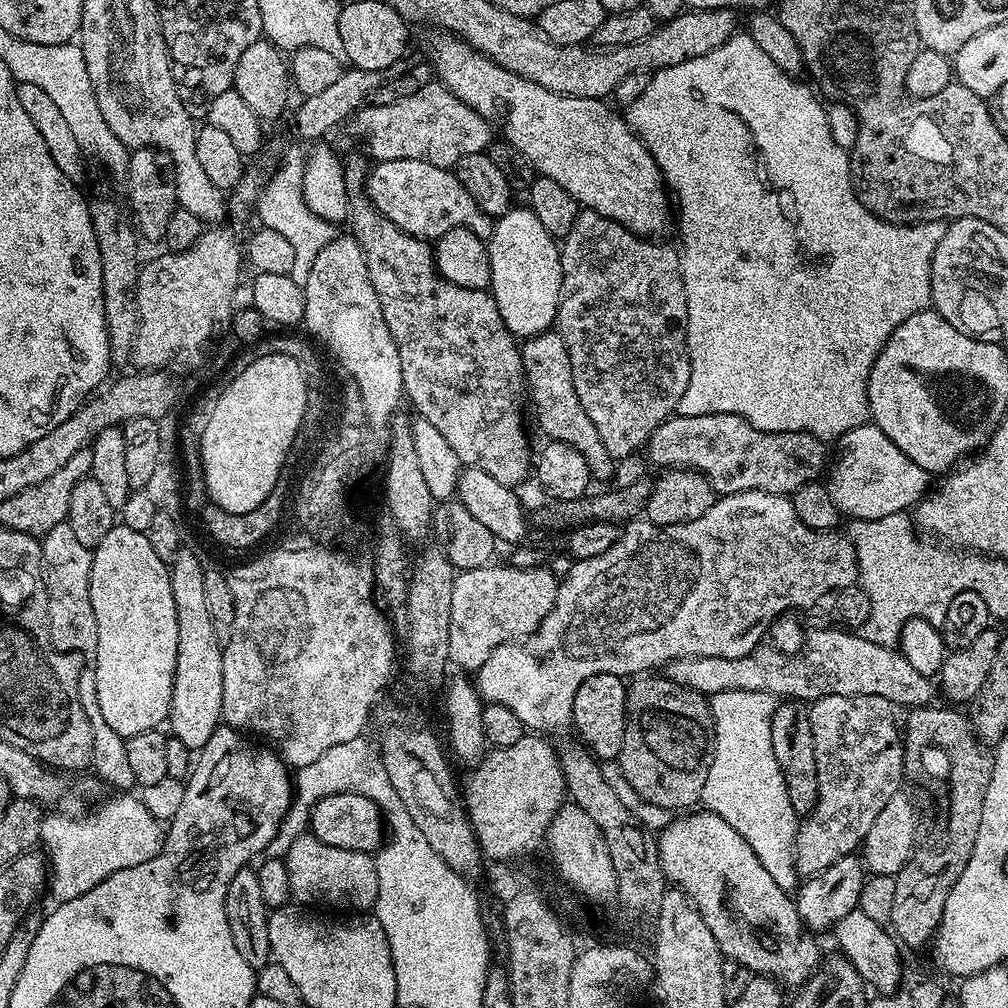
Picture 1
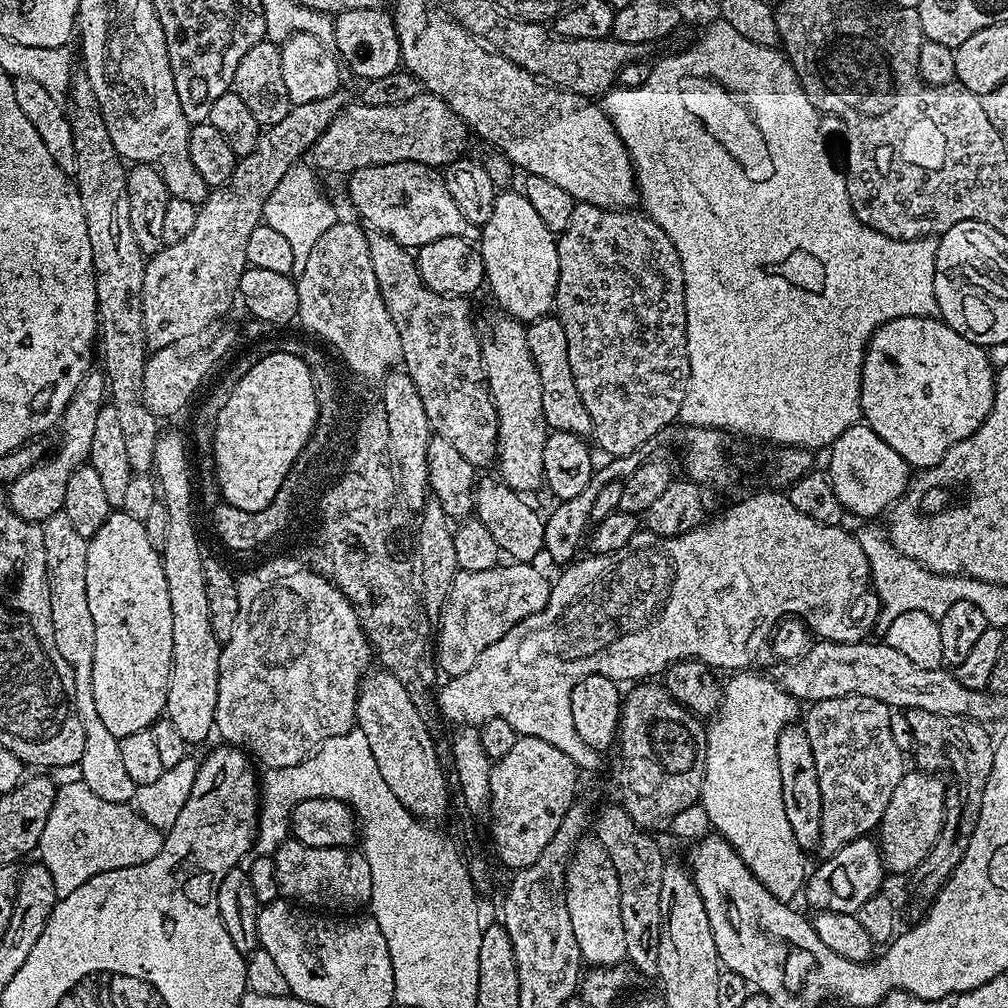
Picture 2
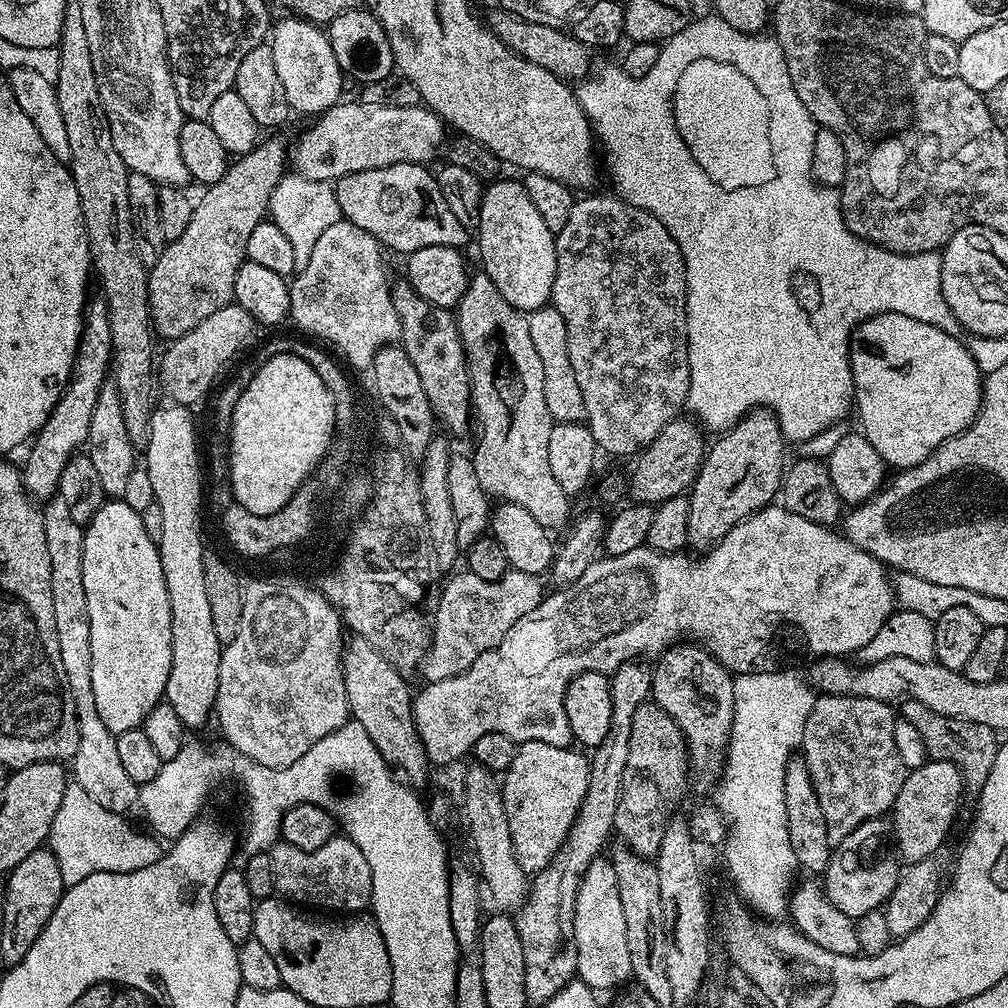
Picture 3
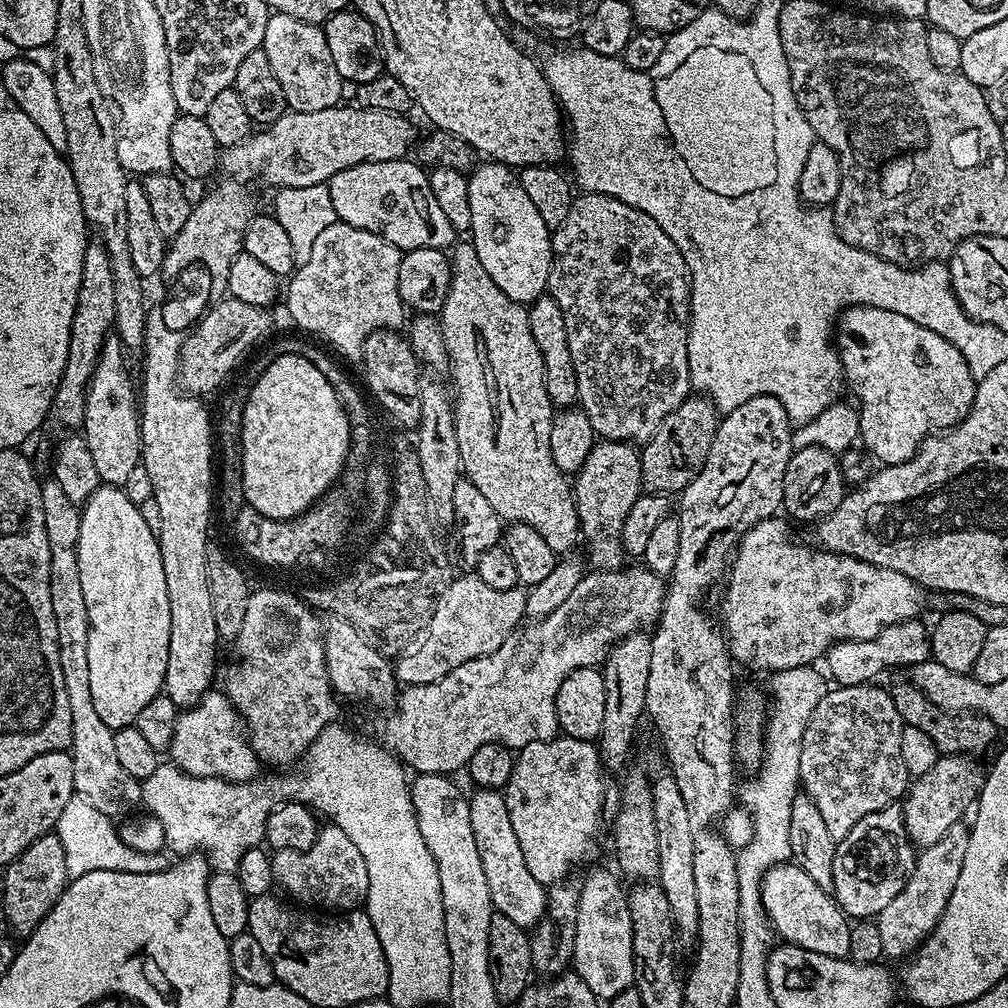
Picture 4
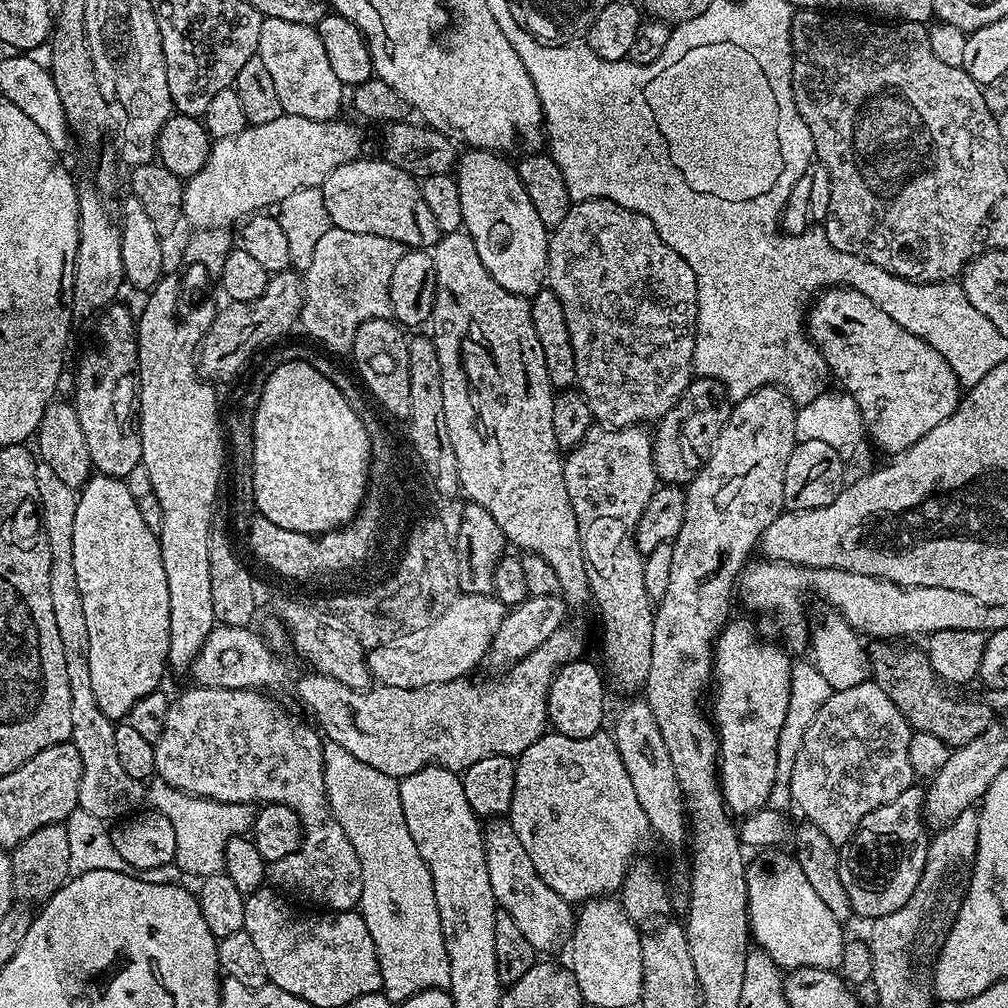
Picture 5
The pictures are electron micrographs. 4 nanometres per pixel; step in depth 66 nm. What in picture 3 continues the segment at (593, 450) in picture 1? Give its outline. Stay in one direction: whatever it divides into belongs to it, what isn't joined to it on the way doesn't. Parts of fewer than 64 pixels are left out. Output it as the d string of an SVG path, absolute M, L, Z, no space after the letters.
M545 306L527 313L527 317L534 350L538 353L538 358L542 358L542 390L546 397L546 410L550 410L555 423L585 423L588 419L586 402L582 399L582 389L578 387L578 378L574 375L574 366L570 362L570 342L566 338L566 322L562 314L558 314L554 307Z

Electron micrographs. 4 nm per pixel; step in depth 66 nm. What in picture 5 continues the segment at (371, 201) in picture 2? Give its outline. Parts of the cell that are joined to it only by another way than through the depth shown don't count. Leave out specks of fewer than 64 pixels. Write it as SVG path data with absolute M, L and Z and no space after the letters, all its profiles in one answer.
M361 158L346 162L324 179L320 193L326 202L329 225L350 230L350 234L378 234L397 240L408 250L431 249L442 235L434 210L422 198L420 180L389 160Z

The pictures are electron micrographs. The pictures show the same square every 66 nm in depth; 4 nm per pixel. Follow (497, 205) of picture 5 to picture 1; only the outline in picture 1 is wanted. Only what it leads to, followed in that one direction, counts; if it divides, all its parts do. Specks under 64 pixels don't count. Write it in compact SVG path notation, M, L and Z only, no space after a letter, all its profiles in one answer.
M513 206L504 212L501 216L495 217L492 226L492 236L486 242L488 245L488 253L490 254L490 274L492 275L492 283L490 291L492 297L496 299L498 306L498 314L502 314L502 322L516 338L527 338L537 336L540 332L547 332L555 325L556 311L560 305L560 291L562 290L562 262L560 261L560 250L558 247L557 237L551 236L546 230L546 226L542 226L542 222L538 222L538 214L534 214L531 208L527 206Z

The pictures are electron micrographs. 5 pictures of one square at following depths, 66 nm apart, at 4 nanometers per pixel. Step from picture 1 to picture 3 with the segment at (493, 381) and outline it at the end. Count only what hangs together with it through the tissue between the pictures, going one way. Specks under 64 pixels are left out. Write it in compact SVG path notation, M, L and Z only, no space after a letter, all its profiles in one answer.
M407 282L392 284L392 301L394 310L398 310L400 319L399 343L406 350L410 362L414 362L414 370L418 370L418 378L426 390L426 398L432 407L432 415L436 423L445 433L464 432L474 420L472 407L472 379L468 377L468 355L464 352L460 331L456 325L455 315L447 308L436 308L430 302L423 300Z

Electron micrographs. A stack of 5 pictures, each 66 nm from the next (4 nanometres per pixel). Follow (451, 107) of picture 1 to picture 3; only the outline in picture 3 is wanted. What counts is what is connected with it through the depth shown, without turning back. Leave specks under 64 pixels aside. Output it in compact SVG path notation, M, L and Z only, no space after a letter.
M341 102L333 106L333 108L328 108L325 112L319 113L313 120L316 121L301 134L300 141L296 144L296 152L294 148L290 160L293 165L296 163L295 171L299 173L299 175L305 176L306 178L314 178L315 180L335 182L341 180L346 174L358 174L358 170L378 170L382 166L394 166L395 164L427 165L429 163L428 160L434 159L439 152L441 155L442 149L446 144L446 135L444 136L446 125L444 121L440 119L440 115L438 115L437 112L432 112L428 107L421 106L420 104L415 104L414 106L366 106L359 102L353 102L353 104Z

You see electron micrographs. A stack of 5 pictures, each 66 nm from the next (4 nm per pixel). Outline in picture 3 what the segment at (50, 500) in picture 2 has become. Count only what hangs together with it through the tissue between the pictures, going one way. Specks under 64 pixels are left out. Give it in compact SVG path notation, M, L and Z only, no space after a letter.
M102 298L87 301L84 309L84 325L80 331L80 341L76 351L76 361L72 367L72 377L58 398L52 413L31 441L32 449L22 463L24 488L36 502L47 502L60 490L62 470L66 462L77 455L87 445L90 434L90 418L98 403L98 394L109 383L112 367L112 343L110 342L110 314Z

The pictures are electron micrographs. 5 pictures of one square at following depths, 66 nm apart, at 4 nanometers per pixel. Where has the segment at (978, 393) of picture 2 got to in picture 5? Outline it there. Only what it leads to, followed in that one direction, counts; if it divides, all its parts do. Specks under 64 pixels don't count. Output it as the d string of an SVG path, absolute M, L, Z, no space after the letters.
M837 286L819 293L807 309L806 331L808 339L819 348L828 363L828 371L835 383L837 380L840 383L837 385L854 398L860 417L864 419L867 439L873 440L882 451L892 452L888 454L899 454L914 446L918 438L930 434L938 422L950 418L950 414L954 414L960 405L962 385L950 362L946 362L934 346L898 326L886 310L874 306L874 302L858 290Z

